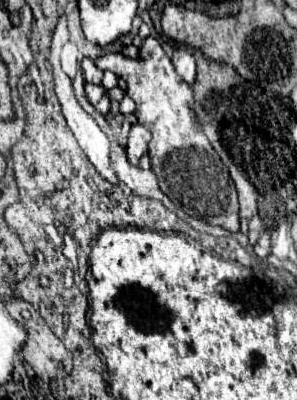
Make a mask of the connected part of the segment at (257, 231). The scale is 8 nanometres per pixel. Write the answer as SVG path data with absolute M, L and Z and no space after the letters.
M255 215L255 217L249 221L249 243L251 243L251 245L257 243L257 239L259 239L259 235L261 235L263 229L265 229L265 227L263 227L261 217Z

